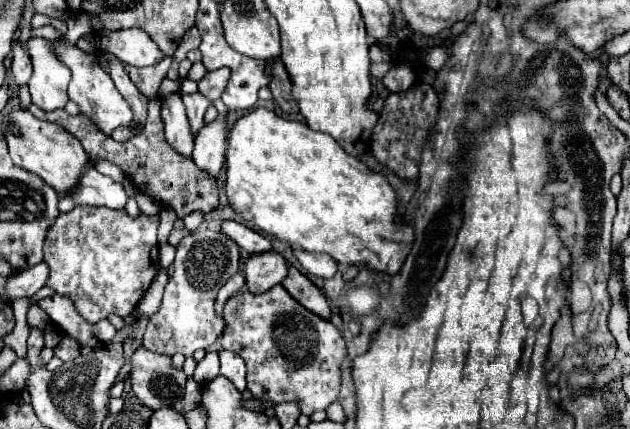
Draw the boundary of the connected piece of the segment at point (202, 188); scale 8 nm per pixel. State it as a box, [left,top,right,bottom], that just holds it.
[28,97,218,219]

